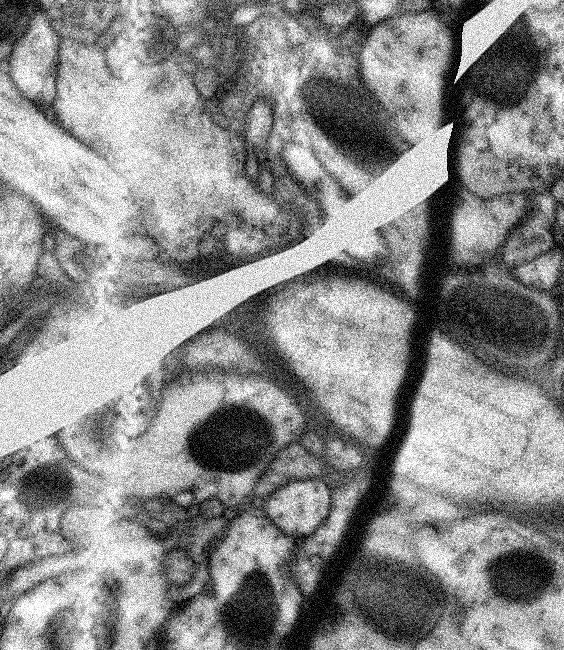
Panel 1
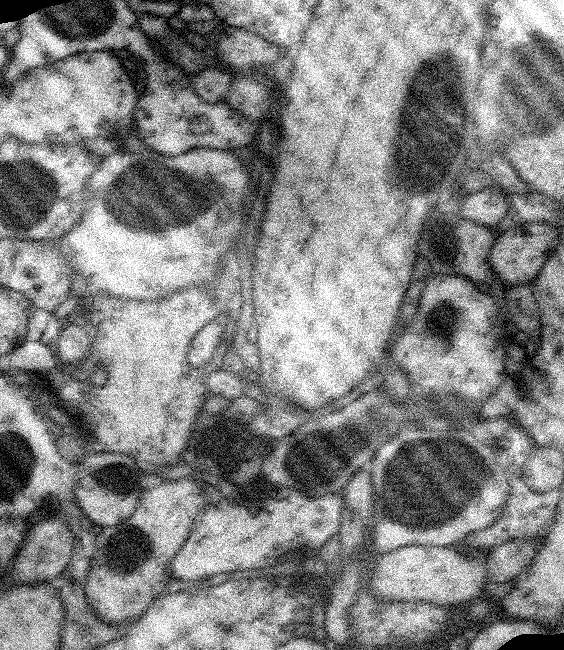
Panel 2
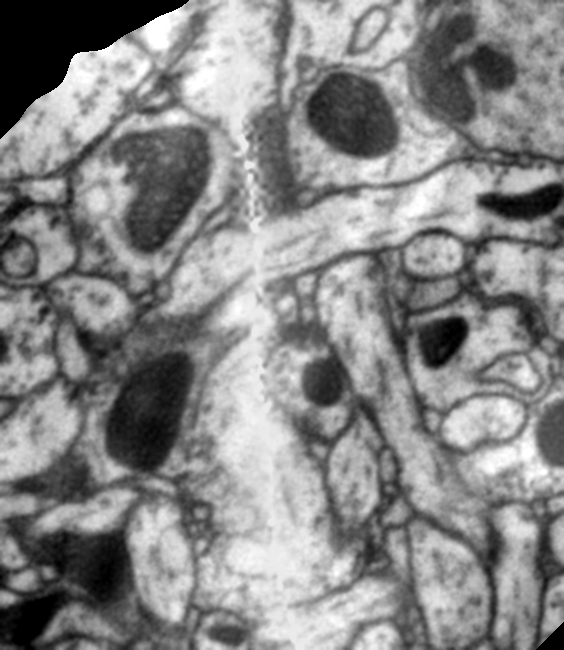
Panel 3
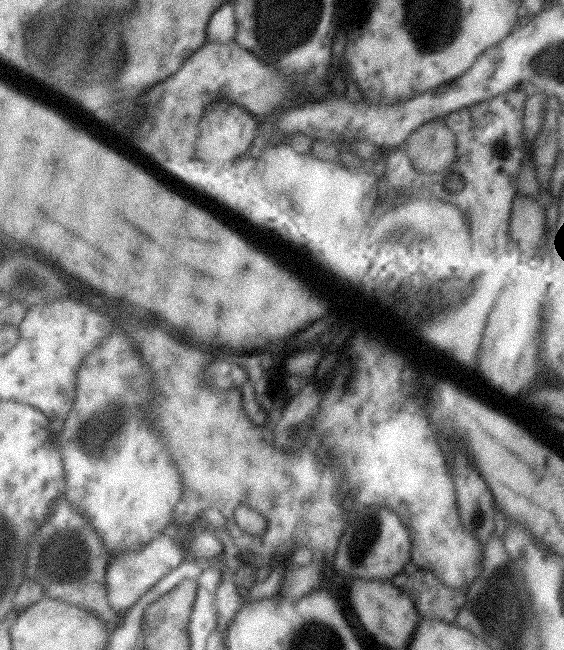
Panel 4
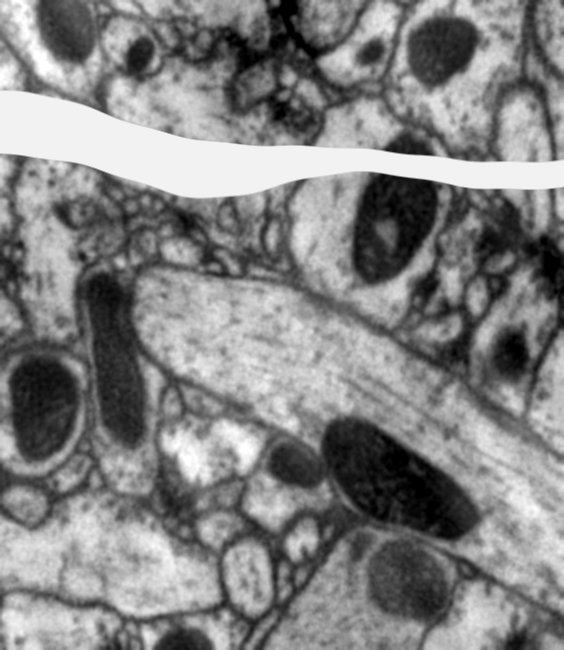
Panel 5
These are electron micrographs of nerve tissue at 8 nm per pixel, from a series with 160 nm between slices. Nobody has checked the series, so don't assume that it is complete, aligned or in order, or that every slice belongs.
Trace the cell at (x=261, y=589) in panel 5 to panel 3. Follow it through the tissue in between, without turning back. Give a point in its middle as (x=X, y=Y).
(x=428, y=254)

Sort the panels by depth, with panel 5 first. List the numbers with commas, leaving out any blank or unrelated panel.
5, 2, 4, 1, 3

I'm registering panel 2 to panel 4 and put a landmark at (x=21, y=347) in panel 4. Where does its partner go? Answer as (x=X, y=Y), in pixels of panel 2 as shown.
(x=191, y=95)

